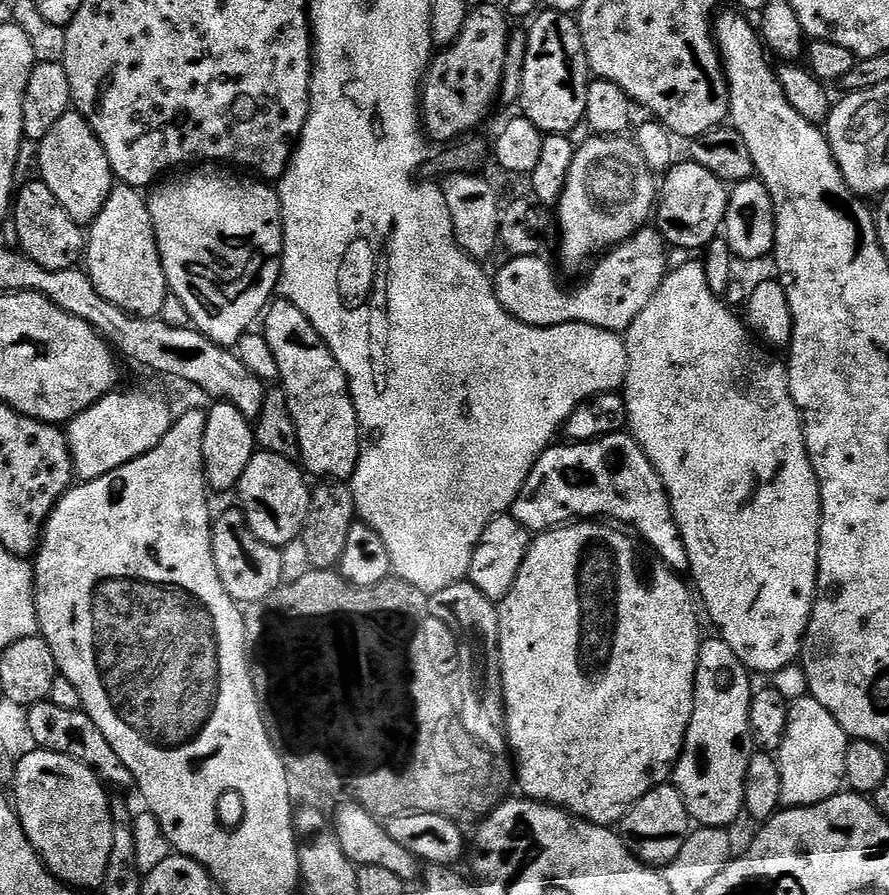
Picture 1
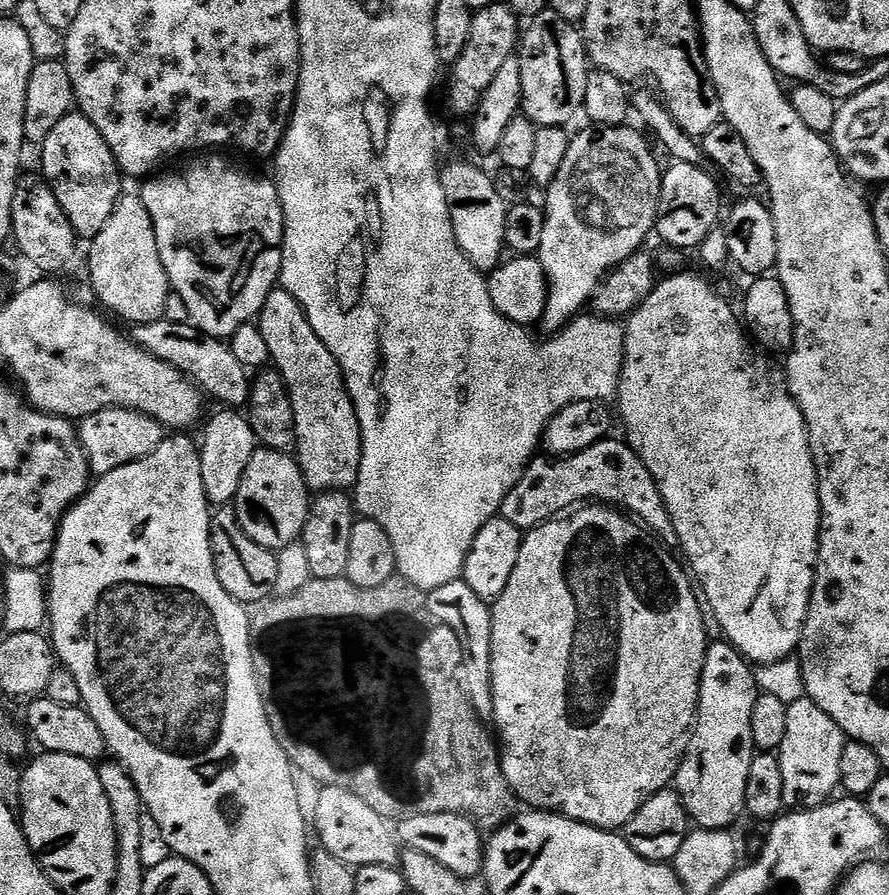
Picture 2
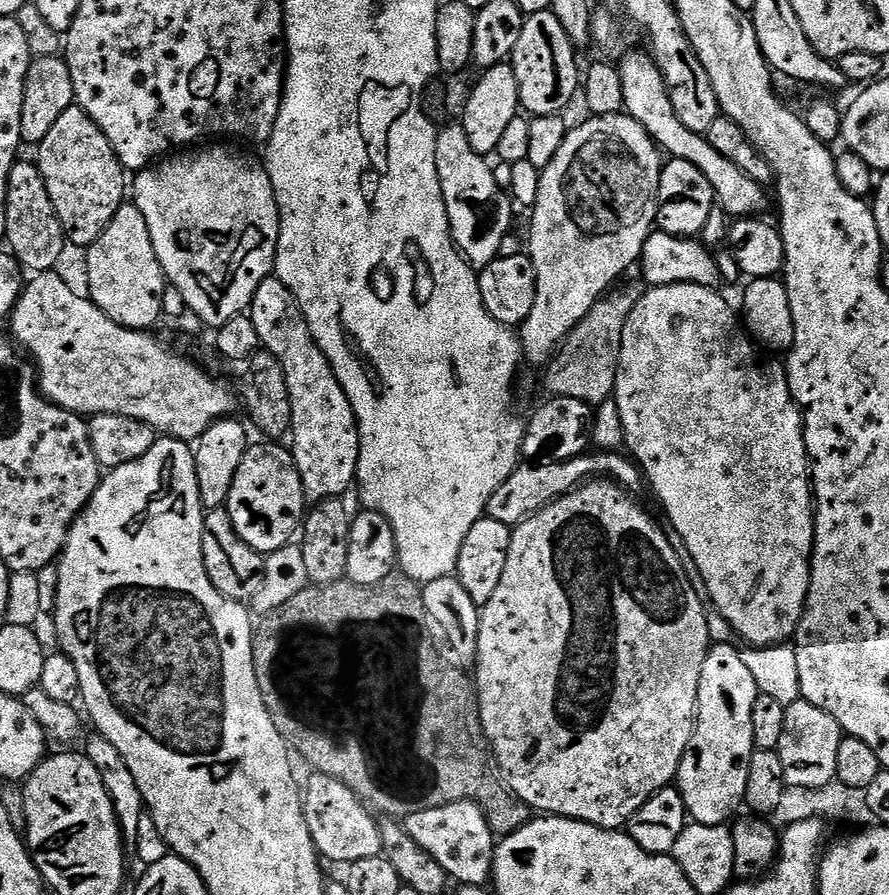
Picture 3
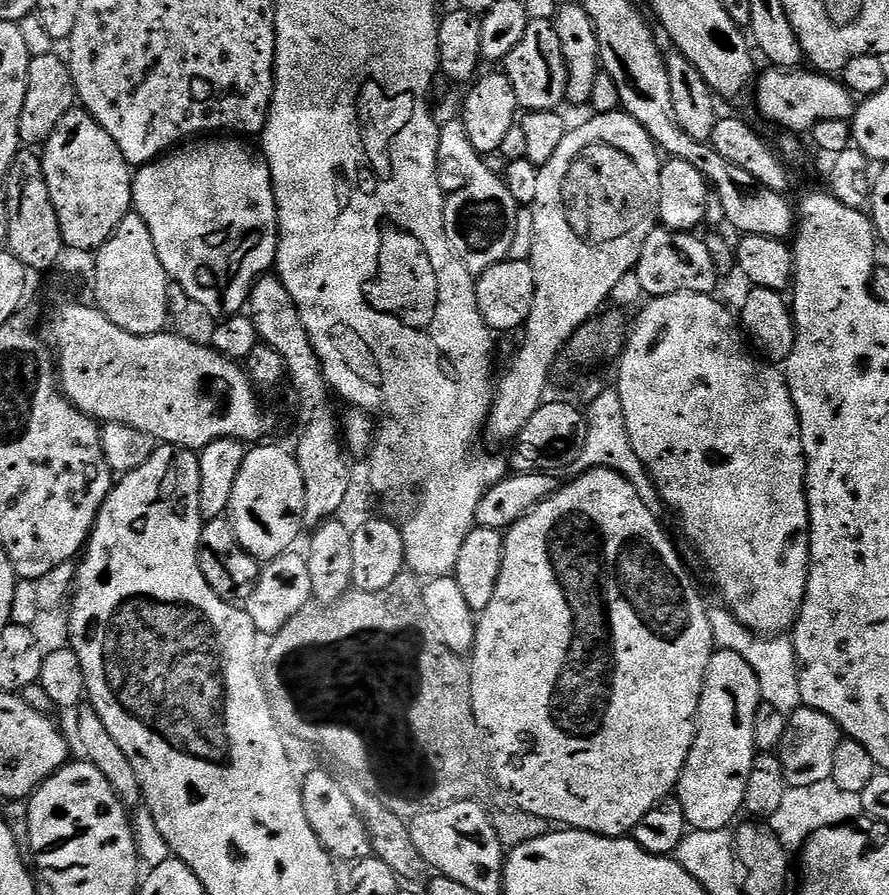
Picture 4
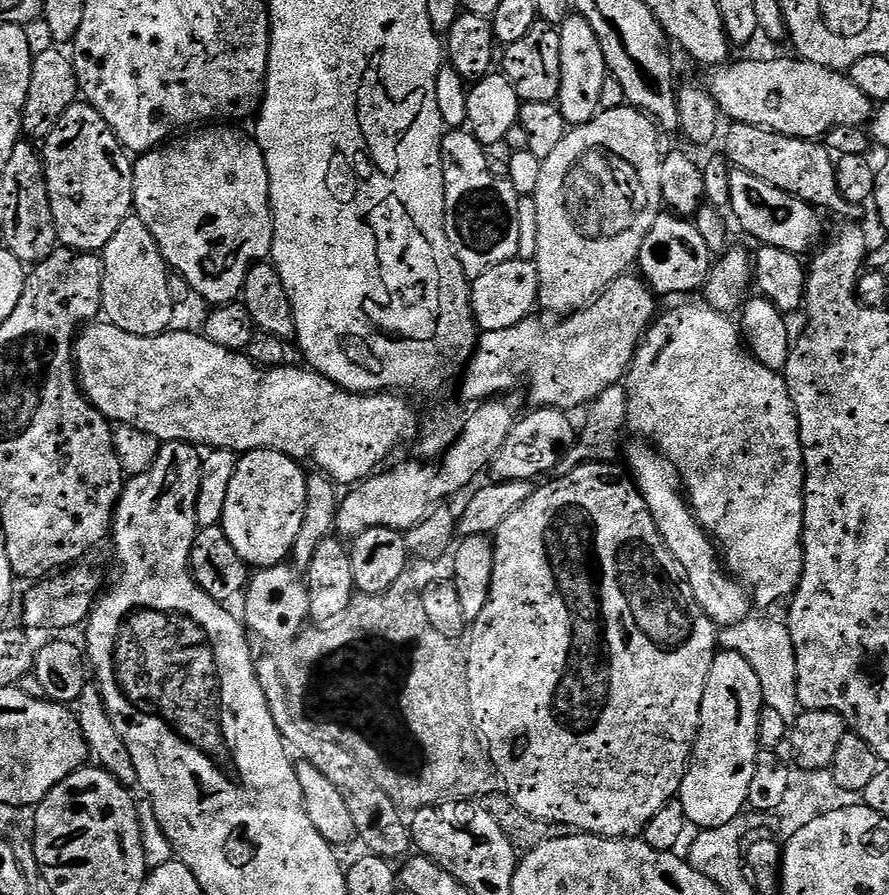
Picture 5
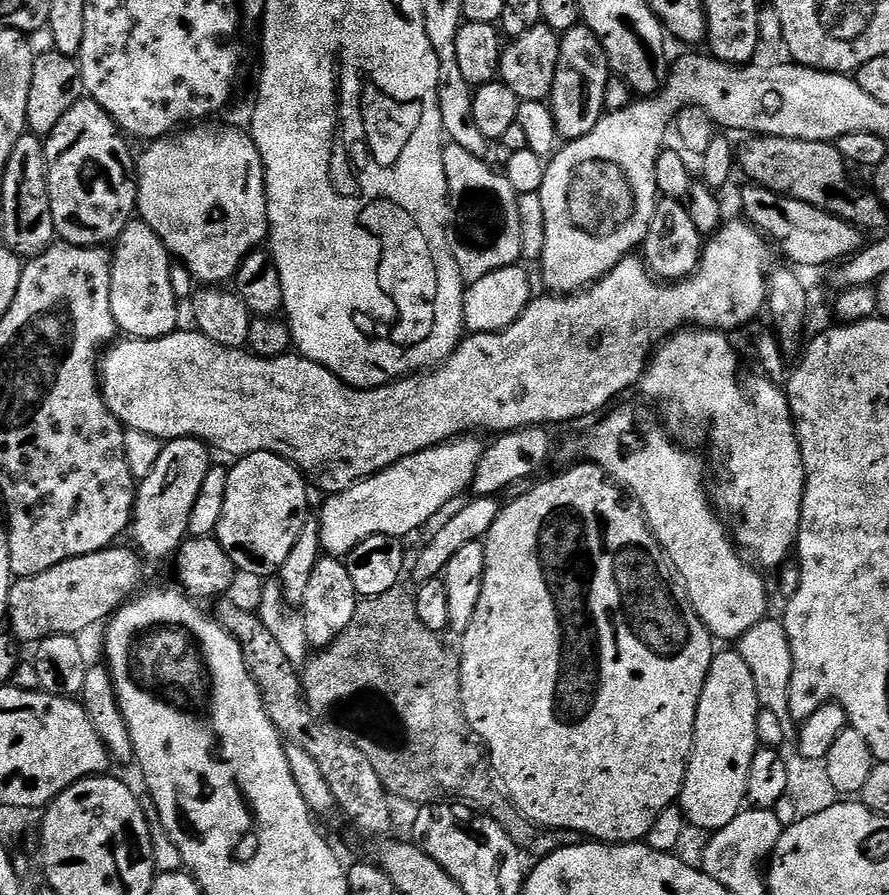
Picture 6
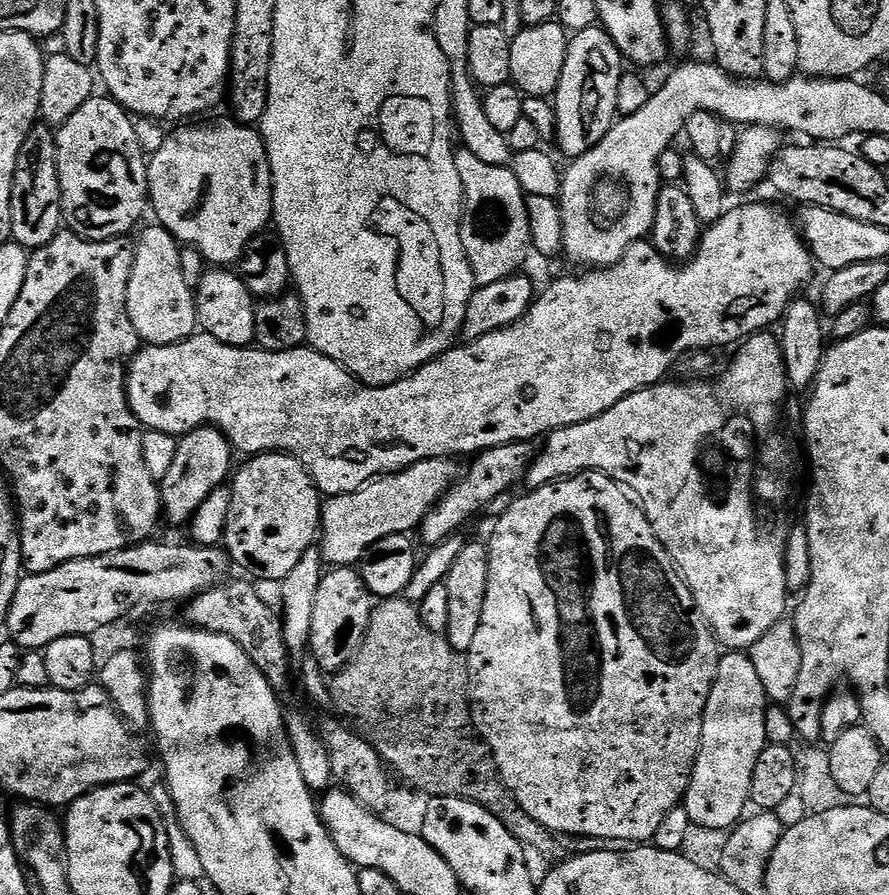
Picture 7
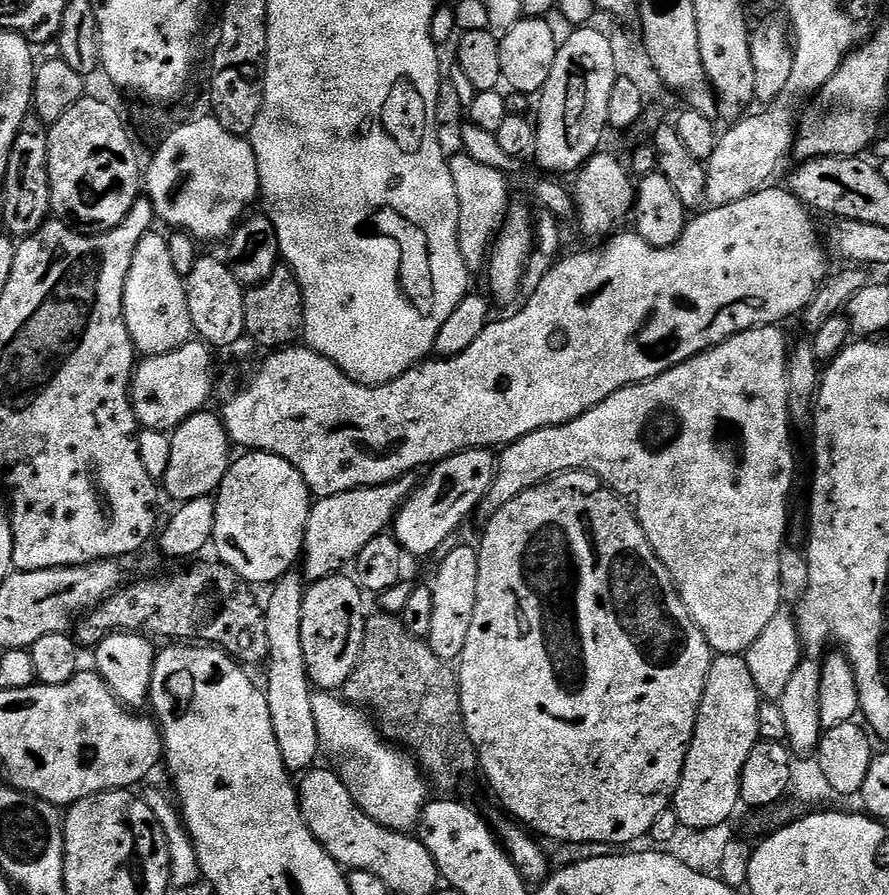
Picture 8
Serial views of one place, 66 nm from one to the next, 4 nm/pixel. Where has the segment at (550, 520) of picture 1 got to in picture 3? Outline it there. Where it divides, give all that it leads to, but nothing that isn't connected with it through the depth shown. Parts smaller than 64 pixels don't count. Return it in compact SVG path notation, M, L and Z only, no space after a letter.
M594 452L559 462L521 463L520 467L514 470L514 474L510 474L510 478L506 478L506 482L502 482L498 490L494 490L486 515L503 524L515 526L550 506L573 488L579 488L589 478L607 478L625 490L633 490L632 488L642 484L642 473L635 460L624 454L619 456L616 452Z

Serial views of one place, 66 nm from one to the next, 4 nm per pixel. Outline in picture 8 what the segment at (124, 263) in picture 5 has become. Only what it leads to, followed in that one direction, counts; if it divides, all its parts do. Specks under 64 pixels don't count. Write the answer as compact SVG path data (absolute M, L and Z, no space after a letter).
M149 234L138 242L138 250L134 250L134 262L130 262L130 274L126 278L126 290L124 291L124 317L126 326L130 330L132 345L137 353L145 357L161 356L167 352L173 352L189 343L194 333L190 322L190 306L186 302L186 290L184 289L185 277L174 270L174 262L170 259L170 246L162 235Z

